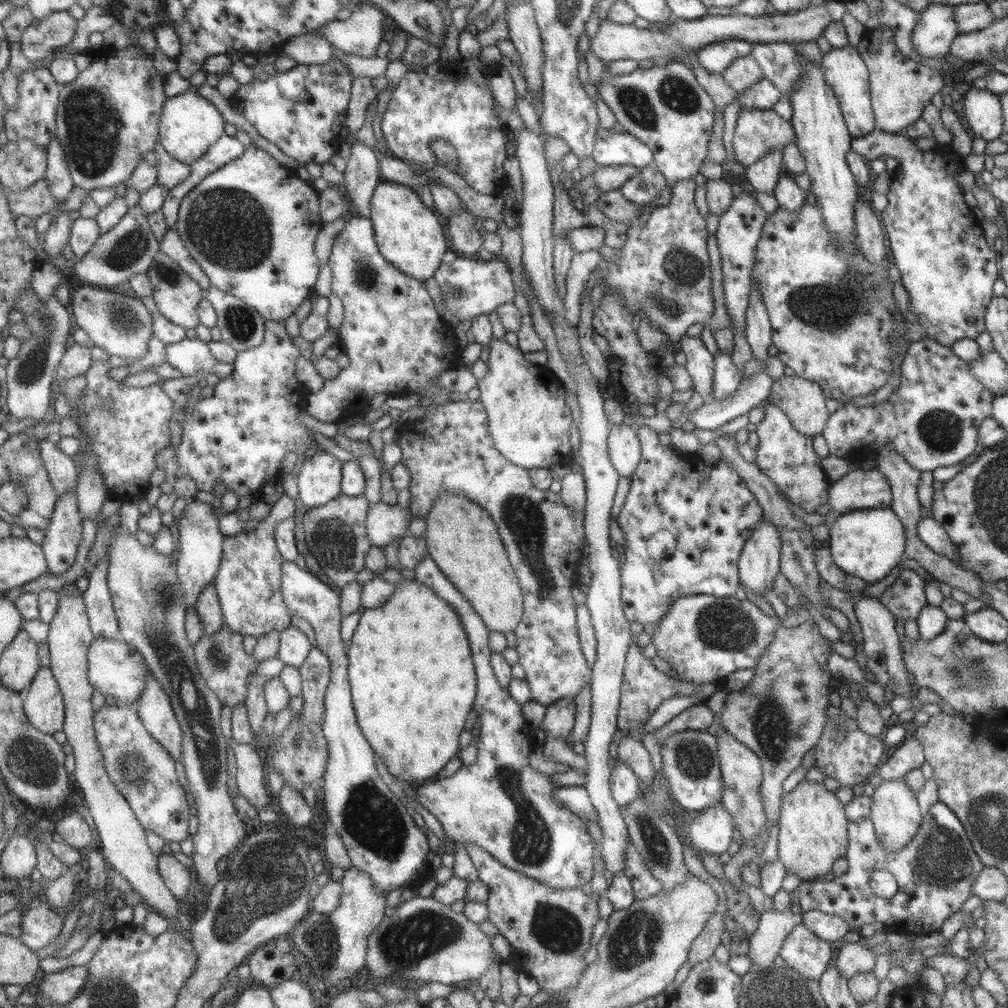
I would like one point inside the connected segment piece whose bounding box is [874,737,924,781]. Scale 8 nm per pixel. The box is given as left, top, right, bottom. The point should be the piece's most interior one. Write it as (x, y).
(909, 755)

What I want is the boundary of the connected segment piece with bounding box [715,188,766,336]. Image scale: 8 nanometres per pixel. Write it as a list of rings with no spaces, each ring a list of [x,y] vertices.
[[[744,188],[739,196],[732,200],[729,208],[719,216],[718,228],[715,230],[722,268],[722,289],[726,314],[730,318],[730,326],[733,326],[733,330],[743,336],[745,335],[745,314],[752,285],[750,272],[755,264],[754,252],[766,220],[766,211],[761,209],[757,201],[753,200],[751,193],[752,191]]]

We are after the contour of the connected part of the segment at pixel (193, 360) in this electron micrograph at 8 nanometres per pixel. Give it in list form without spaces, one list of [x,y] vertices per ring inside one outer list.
[[[183,338],[175,344],[168,344],[168,364],[182,376],[205,376],[207,374],[229,374],[231,366],[219,364],[210,353],[208,344],[196,338]]]

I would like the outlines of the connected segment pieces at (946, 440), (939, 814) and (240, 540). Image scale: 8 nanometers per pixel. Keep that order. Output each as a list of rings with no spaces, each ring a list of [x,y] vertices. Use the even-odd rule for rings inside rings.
[[[925,337],[909,343],[898,372],[899,384],[886,400],[873,405],[855,407],[842,403],[826,420],[821,434],[827,443],[829,455],[847,458],[857,450],[877,450],[879,444],[888,443],[909,467],[923,472],[961,463],[975,450],[978,444],[978,428],[984,418],[990,416],[993,395],[971,374],[969,365],[963,362],[950,347]]]
[[[854,796],[853,799],[847,805],[844,806],[844,814],[847,821],[846,829],[848,834],[848,849],[845,851],[844,858],[848,862],[848,871],[843,872],[843,874],[838,876],[838,878],[833,877],[832,880],[802,880],[797,888],[801,910],[818,910],[825,914],[838,916],[847,923],[847,926],[849,926],[851,930],[859,929],[861,926],[863,926],[863,924],[873,924],[873,922],[879,922],[882,928],[884,928],[885,932],[893,931],[895,933],[912,935],[913,937],[915,937],[915,939],[917,939],[917,941],[923,935],[927,936],[932,932],[938,933],[940,931],[939,929],[941,928],[941,924],[945,922],[945,918],[949,918],[949,916],[951,916],[954,912],[959,911],[961,905],[965,902],[965,900],[967,900],[972,895],[973,883],[975,882],[976,876],[981,872],[981,869],[984,867],[984,864],[975,854],[972,844],[968,839],[967,833],[965,832],[965,829],[961,824],[961,821],[957,819],[957,816],[948,807],[945,807],[945,804],[942,804],[941,802],[933,804],[933,806],[931,806],[931,808],[927,810],[927,814],[925,814],[925,816],[922,816],[919,828],[917,829],[917,832],[913,835],[913,838],[907,844],[905,844],[903,848],[897,849],[895,852],[889,852],[889,850],[885,849],[884,846],[880,843],[880,840],[878,839],[878,836],[876,835],[873,826],[873,821],[869,816],[869,813],[871,813],[871,804],[871,798],[867,798],[867,796]],[[873,870],[887,870],[887,872],[890,872],[894,876],[898,887],[893,896],[887,899],[877,897],[873,893],[873,890],[869,887],[869,876],[871,876],[871,872],[873,872]]]
[[[283,493],[256,528],[224,537],[223,555],[212,583],[219,596],[224,623],[233,632],[257,638],[272,630],[280,633],[290,625],[290,614],[280,587],[282,558],[274,541],[274,527],[294,516],[298,509],[298,501]]]

